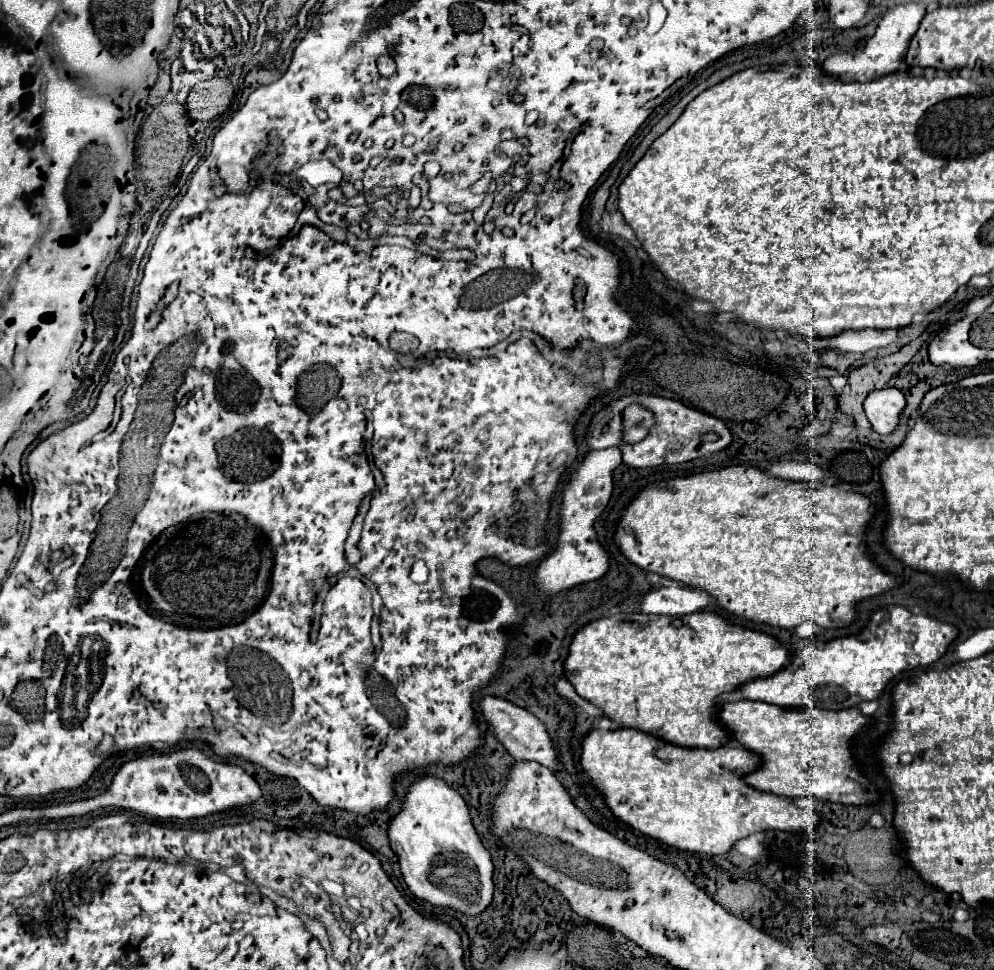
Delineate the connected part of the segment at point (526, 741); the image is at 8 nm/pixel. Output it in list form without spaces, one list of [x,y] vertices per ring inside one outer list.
[[[482,696],[480,698],[480,712],[482,712],[484,720],[488,722],[494,738],[508,750],[508,754],[514,760],[534,760],[546,768],[558,766],[550,736],[548,736],[544,724],[534,714],[530,714],[528,710],[524,710],[504,698],[498,698],[498,696]]]

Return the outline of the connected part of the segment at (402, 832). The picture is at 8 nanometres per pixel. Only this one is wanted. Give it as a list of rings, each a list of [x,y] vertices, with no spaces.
[[[422,774],[410,782],[410,788],[404,794],[404,800],[400,804],[400,812],[394,814],[388,822],[388,838],[390,838],[392,850],[400,858],[400,868],[402,868],[404,880],[416,898],[428,900],[434,906],[456,908],[470,916],[480,914],[492,902],[494,864],[490,860],[490,854],[482,846],[482,842],[472,826],[466,802],[442,778]]]

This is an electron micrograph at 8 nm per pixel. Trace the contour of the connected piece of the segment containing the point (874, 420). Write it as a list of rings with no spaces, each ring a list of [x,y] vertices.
[[[898,388],[872,390],[864,400],[864,412],[878,434],[890,434],[896,428],[904,406],[906,398]]]

